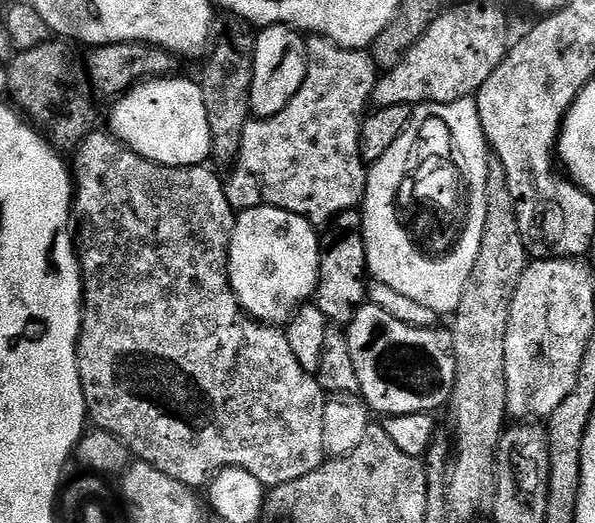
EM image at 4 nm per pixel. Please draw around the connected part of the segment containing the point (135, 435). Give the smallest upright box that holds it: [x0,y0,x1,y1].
[73,131,329,489]

